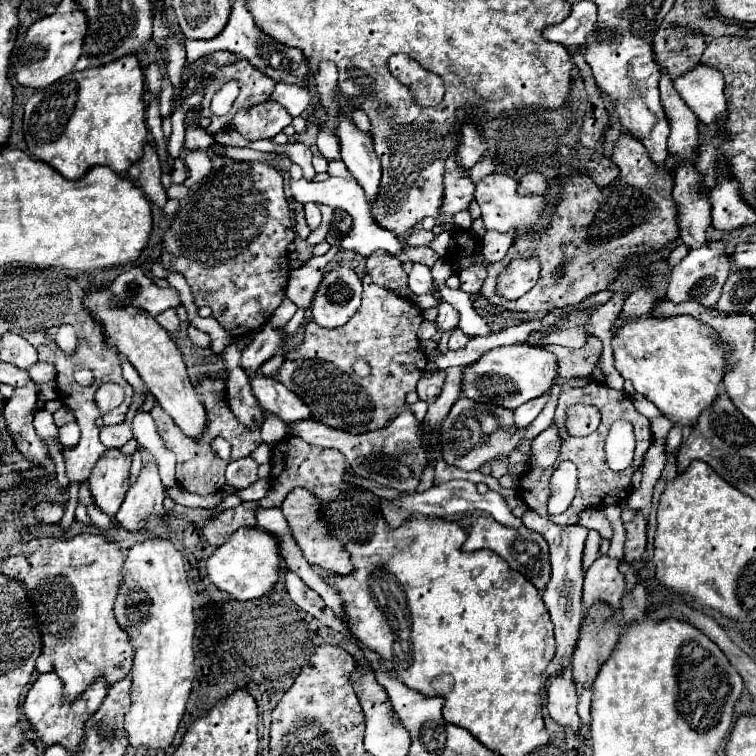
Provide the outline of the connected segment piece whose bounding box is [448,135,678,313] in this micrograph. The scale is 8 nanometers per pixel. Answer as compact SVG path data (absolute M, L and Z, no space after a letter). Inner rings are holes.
M624 135L618 141L612 161L618 165L620 177L614 185L606 187L606 193L584 175L564 181L550 227L536 235L520 235L502 261L486 263L486 259L478 255L478 241L468 231L464 233L456 229L452 231L448 261L454 267L466 267L470 263L482 261L488 267L488 277L480 293L492 305L502 305L510 311L544 313L556 307L576 305L588 295L604 291L624 259L648 253L652 249L662 249L668 241L678 237L674 201L670 195L674 187L672 173L656 167L648 157L646 147L632 135ZM514 257L538 257L540 279L518 301L506 301L496 291L496 279Z

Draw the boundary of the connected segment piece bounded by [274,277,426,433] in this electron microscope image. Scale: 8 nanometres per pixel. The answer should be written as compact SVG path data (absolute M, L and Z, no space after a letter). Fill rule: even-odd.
M364 277L362 281L364 281L362 305L352 315L352 319L338 329L324 329L316 323L308 323L302 345L286 353L282 369L274 375L278 381L282 381L284 387L294 391L302 399L302 403L310 407L316 421L348 433L366 433L386 427L404 407L406 393L416 391L416 383L426 367L426 355L420 349L416 337L416 331L422 323L420 307L404 297L398 297L394 291L386 287L378 287L376 283L372 283L370 277ZM360 357L366 359L372 367L372 373L364 379L356 377L356 373L352 371L352 363Z

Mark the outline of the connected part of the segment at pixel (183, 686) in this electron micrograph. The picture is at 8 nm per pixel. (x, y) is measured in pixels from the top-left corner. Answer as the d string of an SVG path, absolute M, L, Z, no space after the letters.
M152 537L142 543L134 543L128 549L128 557L122 567L120 591L114 603L114 613L118 625L130 635L134 647L134 665L132 665L132 707L126 713L126 733L132 747L148 749L168 749L172 737L178 729L186 701L194 681L194 611L192 611L192 593L186 579L184 557L174 547L170 539Z

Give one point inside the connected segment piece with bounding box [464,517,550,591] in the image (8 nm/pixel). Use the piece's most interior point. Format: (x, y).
(526, 551)

